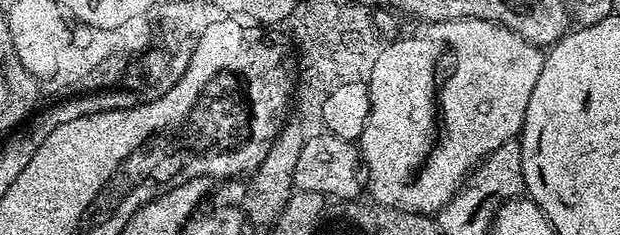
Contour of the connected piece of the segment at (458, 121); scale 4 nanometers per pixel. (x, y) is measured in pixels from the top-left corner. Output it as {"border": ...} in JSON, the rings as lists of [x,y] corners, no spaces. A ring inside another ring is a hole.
{"border":[[[475,17],[435,21],[423,29],[426,30],[415,37],[391,40],[390,46],[385,46],[376,57],[368,80],[368,119],[356,146],[364,166],[365,188],[370,188],[369,196],[375,202],[406,212],[436,215],[489,153],[521,134],[532,87],[540,79],[544,53],[539,46],[516,35],[516,31]],[[409,133],[414,140],[410,149],[402,145]],[[421,137],[426,141],[434,137],[434,149],[418,141]]]}

